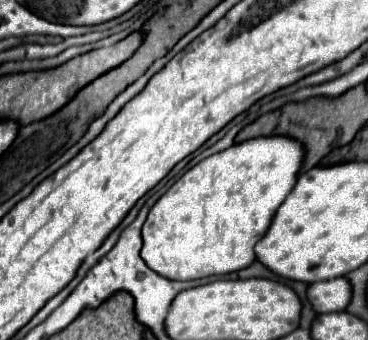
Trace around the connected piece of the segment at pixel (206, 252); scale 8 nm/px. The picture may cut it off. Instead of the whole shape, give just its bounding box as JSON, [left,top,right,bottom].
[143,136,301,280]

